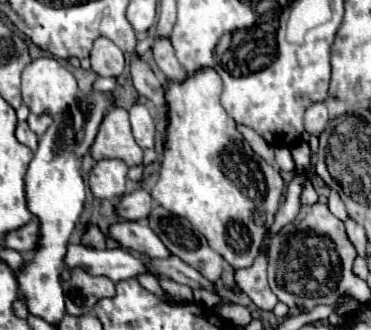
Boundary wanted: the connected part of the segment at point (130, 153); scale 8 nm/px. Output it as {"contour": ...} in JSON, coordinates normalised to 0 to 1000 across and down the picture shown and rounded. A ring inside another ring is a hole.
{"contour":[[[305,321],[305,333],[294,333],[294,345],[283,345],[240,467],[256,485],[321,479],[342,503],[380,497],[385,455],[369,442],[369,430],[353,406],[348,345],[337,327]]]}

